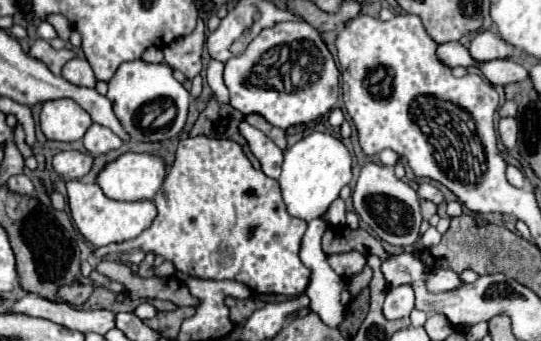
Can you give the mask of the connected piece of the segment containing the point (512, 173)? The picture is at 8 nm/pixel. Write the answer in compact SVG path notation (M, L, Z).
M509 165L506 170L507 180L515 187L521 187L525 183L525 177L522 171L512 165Z

